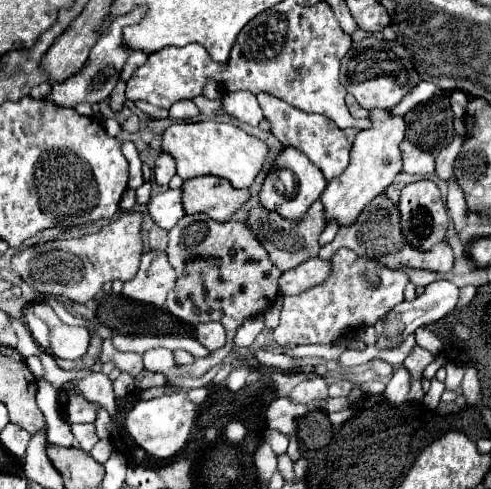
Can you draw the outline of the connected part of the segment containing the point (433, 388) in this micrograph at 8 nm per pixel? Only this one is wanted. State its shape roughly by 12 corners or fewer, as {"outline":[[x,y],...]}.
{"outline":[[435,377],[431,379],[430,389],[423,398],[427,408],[435,410],[445,386]]}

